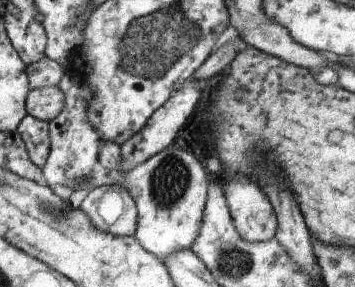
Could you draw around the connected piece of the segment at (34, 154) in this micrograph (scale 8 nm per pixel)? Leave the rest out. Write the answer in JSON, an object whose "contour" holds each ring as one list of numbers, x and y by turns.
{"contour":[[28,114,23,117,18,133,22,135,31,160,40,168,46,163,50,151,48,121,42,121]]}

